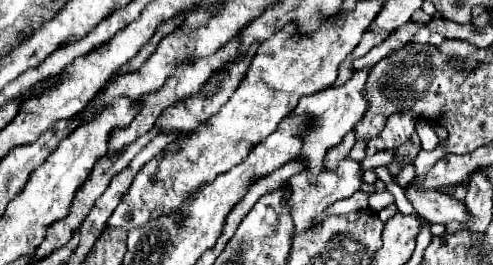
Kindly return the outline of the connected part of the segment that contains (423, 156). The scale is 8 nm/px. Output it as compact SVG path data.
M438 144L434 150L426 152L426 150L420 150L420 154L416 156L414 160L414 166L416 166L416 176L424 176L442 156L446 156L446 148L442 148L442 144Z

